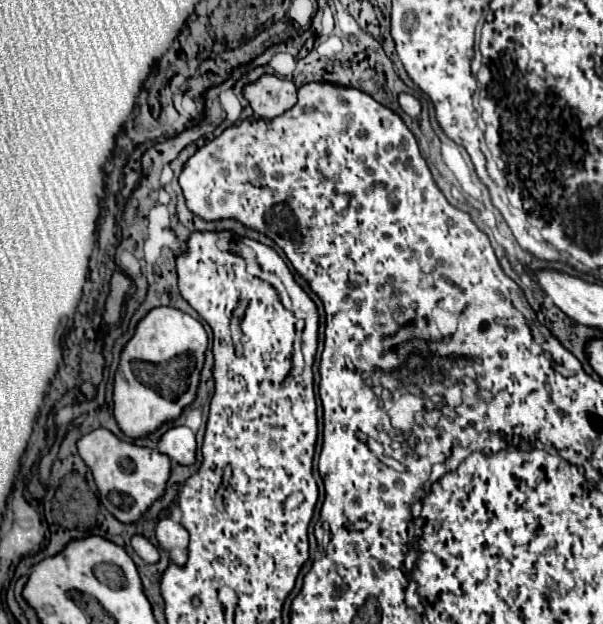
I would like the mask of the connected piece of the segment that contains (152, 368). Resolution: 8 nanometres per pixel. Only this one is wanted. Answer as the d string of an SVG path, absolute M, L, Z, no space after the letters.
M153 308L139 322L135 336L121 354L113 388L113 414L125 436L131 440L147 438L163 424L177 420L195 402L207 346L209 338L203 324L177 308Z

